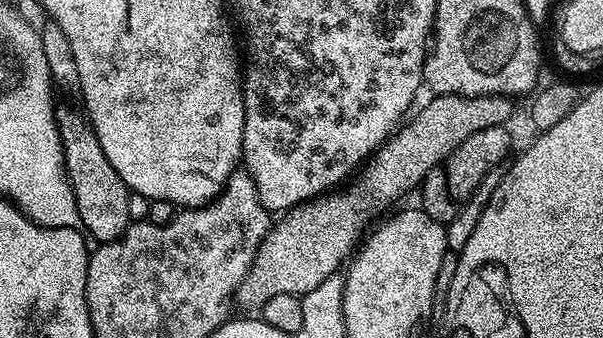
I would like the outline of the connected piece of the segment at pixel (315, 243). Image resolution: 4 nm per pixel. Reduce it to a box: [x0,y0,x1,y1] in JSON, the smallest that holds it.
[237,95,515,309]

